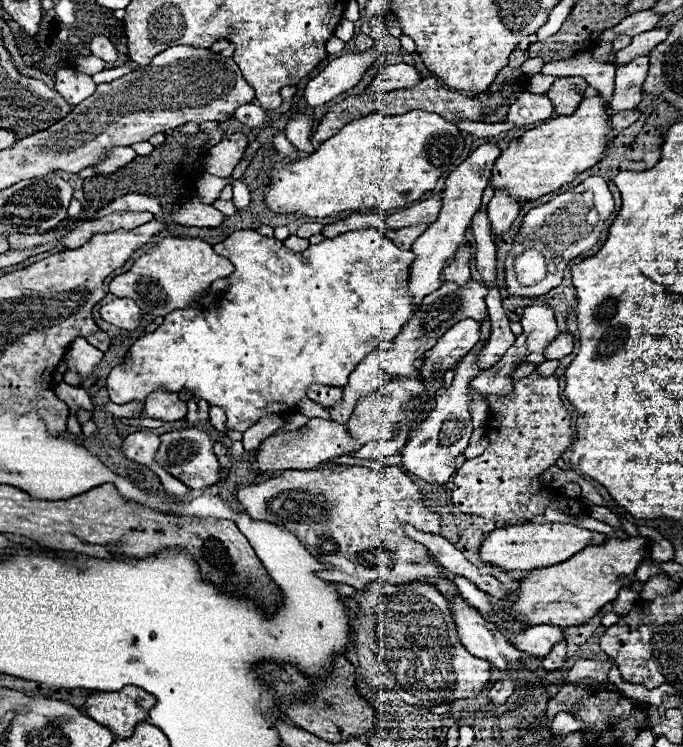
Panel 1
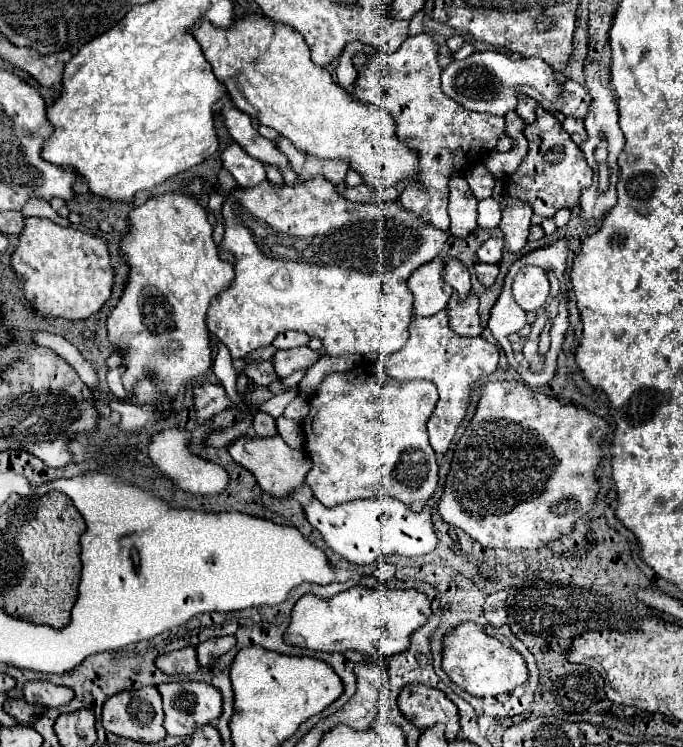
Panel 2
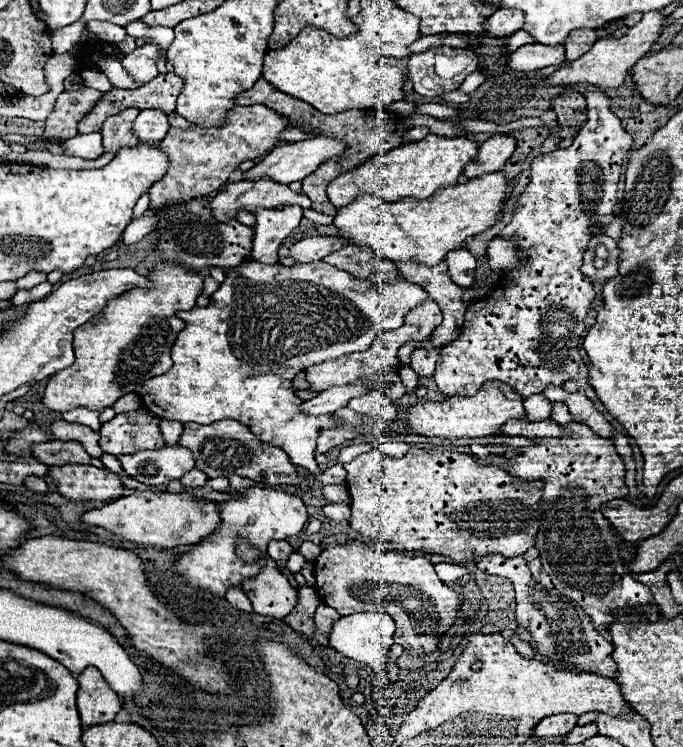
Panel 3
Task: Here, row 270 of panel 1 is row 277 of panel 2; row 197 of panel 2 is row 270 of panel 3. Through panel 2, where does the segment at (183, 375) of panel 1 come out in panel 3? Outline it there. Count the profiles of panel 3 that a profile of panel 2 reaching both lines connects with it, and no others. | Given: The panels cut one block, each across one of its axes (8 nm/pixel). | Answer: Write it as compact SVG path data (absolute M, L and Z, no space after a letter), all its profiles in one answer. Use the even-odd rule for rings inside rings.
M244 262L242 266L236 266L236 268L230 268L226 270L226 280L220 284L224 288L230 288L232 292L214 292L210 296L210 304L206 308L192 308L190 312L178 312L176 316L180 320L186 322L186 328L178 334L176 342L174 342L174 348L172 348L172 368L158 376L158 378L150 378L150 382L144 382L144 386L140 386L138 390L138 396L140 400L144 402L144 406L156 414L158 418L166 418L166 420L176 420L176 422L196 422L196 424L212 424L216 420L238 420L242 422L244 426L248 426L258 438L262 438L262 442L270 442L272 446L278 446L282 448L288 456L290 456L290 462L292 464L298 464L298 466L304 466L308 468L310 472L316 472L318 466L314 462L314 450L316 450L316 438L318 438L318 430L322 428L330 428L334 426L334 418L332 416L308 416L308 414L302 414L298 410L298 406L302 404L302 400L296 396L296 390L292 388L292 378L306 370L306 366L312 366L312 364L320 364L320 362L326 362L326 360L336 360L340 356L348 356L348 354L354 354L354 352L362 352L362 350L368 350L372 348L372 344L376 342L376 338L386 332L386 330L396 330L404 324L404 316L420 306L426 298L426 292L422 290L422 286L414 284L414 282L392 282L392 284L386 284L386 286L380 286L380 284L372 284L372 282L362 282L362 280L356 280L352 278L352 274L344 272L344 270L338 270L330 264L324 264L324 262L312 262L312 264L306 264L306 266L282 266L282 264L272 264L272 266L266 266L262 262Z

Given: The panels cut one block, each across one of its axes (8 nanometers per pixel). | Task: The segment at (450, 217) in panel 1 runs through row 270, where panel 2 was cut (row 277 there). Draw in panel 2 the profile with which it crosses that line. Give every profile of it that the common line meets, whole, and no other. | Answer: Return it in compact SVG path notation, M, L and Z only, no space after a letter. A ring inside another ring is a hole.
M440 258L420 266L414 270L412 278L408 278L408 288L414 296L412 304L412 316L426 318L434 316L436 312L444 310L450 296L452 296L452 286L444 282L442 278L442 266L444 262Z

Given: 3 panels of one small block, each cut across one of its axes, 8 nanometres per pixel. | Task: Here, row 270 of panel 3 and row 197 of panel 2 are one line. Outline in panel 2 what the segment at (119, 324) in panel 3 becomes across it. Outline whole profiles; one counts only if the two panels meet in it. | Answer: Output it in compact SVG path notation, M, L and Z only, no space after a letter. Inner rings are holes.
M182 192L150 196L142 206L136 206L128 214L128 222L130 230L120 242L120 252L124 256L124 262L130 266L130 274L118 306L106 320L108 336L112 344L128 352L124 356L124 364L128 366L128 370L122 376L128 392L132 392L136 380L144 374L144 370L150 370L158 380L160 390L174 398L182 384L194 382L212 364L210 334L204 318L212 298L220 294L226 286L230 286L230 280L234 280L234 266L226 260L220 260L218 246L212 240L214 228L208 222L206 210L198 204L194 196Z

